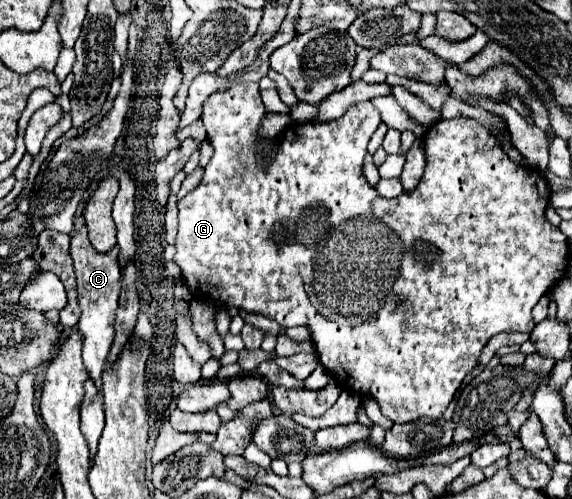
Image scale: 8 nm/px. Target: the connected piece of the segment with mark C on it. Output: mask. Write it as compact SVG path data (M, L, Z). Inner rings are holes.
M82 226L82 230L74 234L70 240L70 256L74 260L74 270L78 280L78 304L82 310L78 330L84 338L84 348L82 348L84 368L88 376L94 380L98 392L102 392L102 372L108 360L110 346L114 342L114 318L118 310L118 294L120 294L120 278L122 278L116 260L116 246L106 254L96 252L88 242L86 226Z

